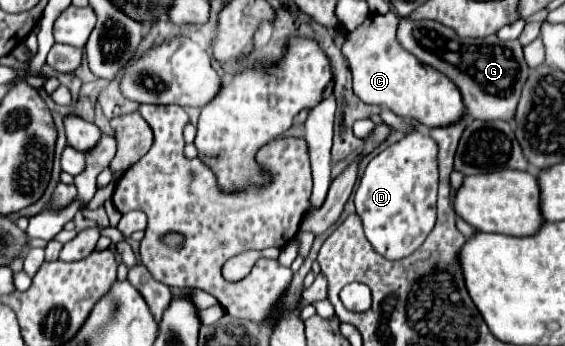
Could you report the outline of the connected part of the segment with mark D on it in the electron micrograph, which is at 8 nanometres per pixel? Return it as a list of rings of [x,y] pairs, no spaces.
[[[425,132],[407,134],[367,164],[355,192],[355,208],[377,254],[401,260],[425,242],[437,220],[437,182],[437,144]]]

